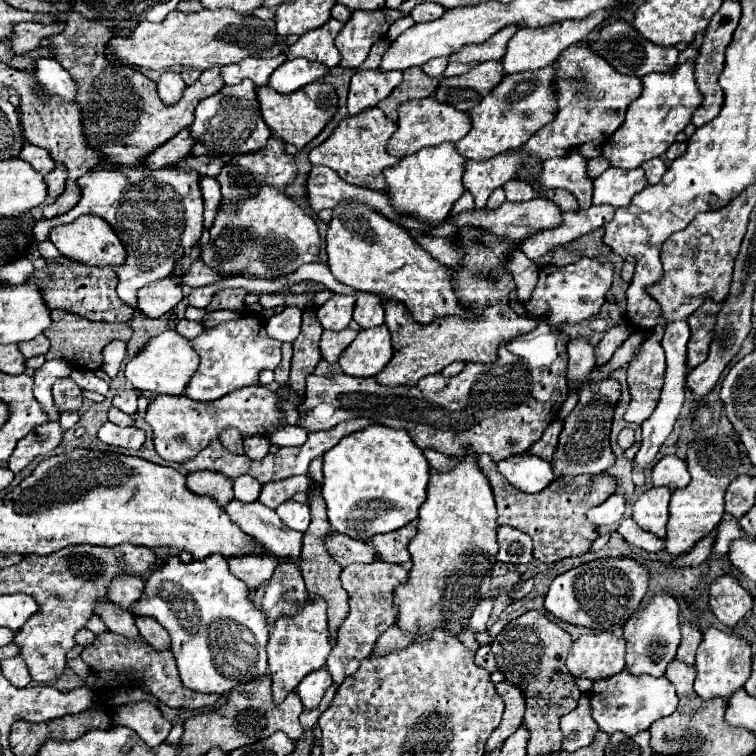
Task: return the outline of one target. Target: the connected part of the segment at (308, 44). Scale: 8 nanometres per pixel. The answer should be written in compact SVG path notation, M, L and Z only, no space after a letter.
M329 20L317 30L307 32L303 38L299 38L293 46L287 48L287 58L307 58L317 60L329 68L337 66L341 62L339 50L335 48L335 38L341 32L343 24L339 20Z

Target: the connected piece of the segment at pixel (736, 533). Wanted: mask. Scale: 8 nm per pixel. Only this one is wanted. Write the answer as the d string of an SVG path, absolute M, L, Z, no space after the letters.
M733 518L723 520L717 530L715 530L715 542L713 542L713 554L715 556L725 556L729 552L729 546L733 540L743 538L743 530L739 530L737 522L733 522Z

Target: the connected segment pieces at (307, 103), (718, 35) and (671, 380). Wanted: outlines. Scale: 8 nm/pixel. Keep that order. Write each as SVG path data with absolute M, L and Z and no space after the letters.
M325 82L307 84L291 94L279 94L269 86L257 88L255 92L257 92L261 116L263 116L265 124L269 126L269 130L273 130L273 136L287 144L293 144L297 150L301 150L307 142L311 142L337 112L335 88Z
M723 2L723 6L713 14L713 18L711 18L707 30L705 30L705 38L703 38L703 44L699 48L699 56L697 56L697 62L695 62L695 80L697 80L697 86L699 86L701 94L703 94L703 102L693 112L693 118L691 118L691 122L695 126L703 126L703 122L713 120L719 114L721 106L723 106L723 90L721 90L717 78L719 78L719 74L723 70L725 50L727 50L727 46L731 42L731 36L733 36L737 24L739 24L739 16L741 16L739 2Z
M669 322L667 328L665 328L663 342L661 342L661 344L663 344L663 350L665 350L665 354L667 354L665 384L663 384L663 388L661 388L661 398L659 398L657 408L655 408L653 414L641 424L643 442L641 442L641 448L639 448L637 456L633 458L633 468L635 468L635 470L645 472L645 470L653 464L659 446L661 446L661 444L665 442L665 438L671 434L673 424L675 424L675 420L679 418L679 412L681 412L681 406L683 406L683 400L685 400L685 380L687 380L687 374L689 374L689 366L687 366L687 342L689 342L689 326L687 326L687 322Z

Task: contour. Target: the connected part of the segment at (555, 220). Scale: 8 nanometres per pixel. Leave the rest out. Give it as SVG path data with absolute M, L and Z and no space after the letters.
M533 198L529 202L505 202L495 210L471 210L471 212L463 212L457 216L457 226L481 226L485 230L495 232L497 236L505 236L507 240L513 240L515 248L521 240L525 240L529 234L533 234L535 230L545 230L545 228L557 228L557 224L563 222L563 212L561 208L547 200L547 198Z

